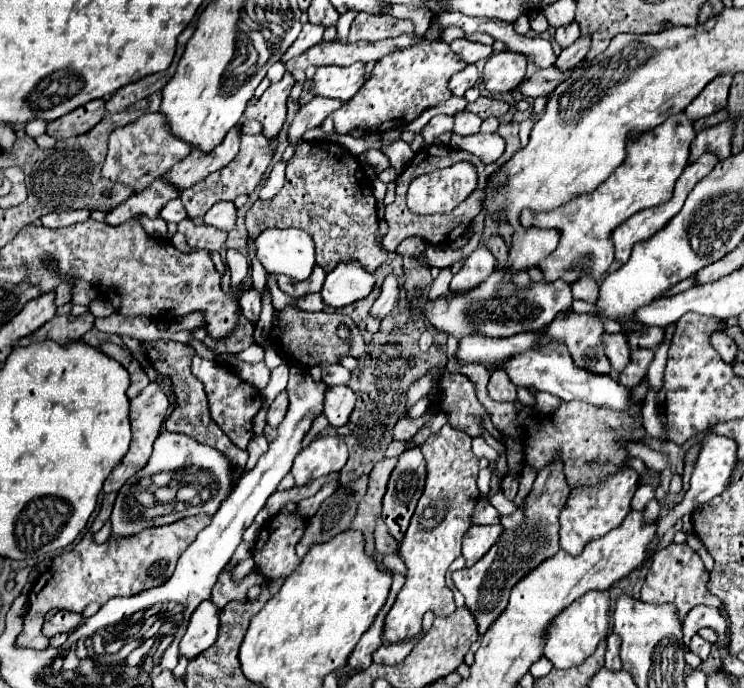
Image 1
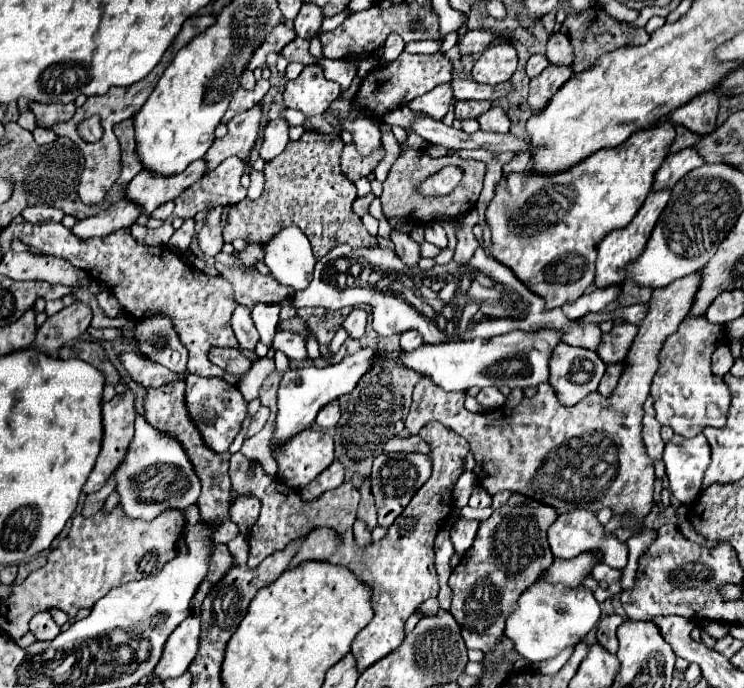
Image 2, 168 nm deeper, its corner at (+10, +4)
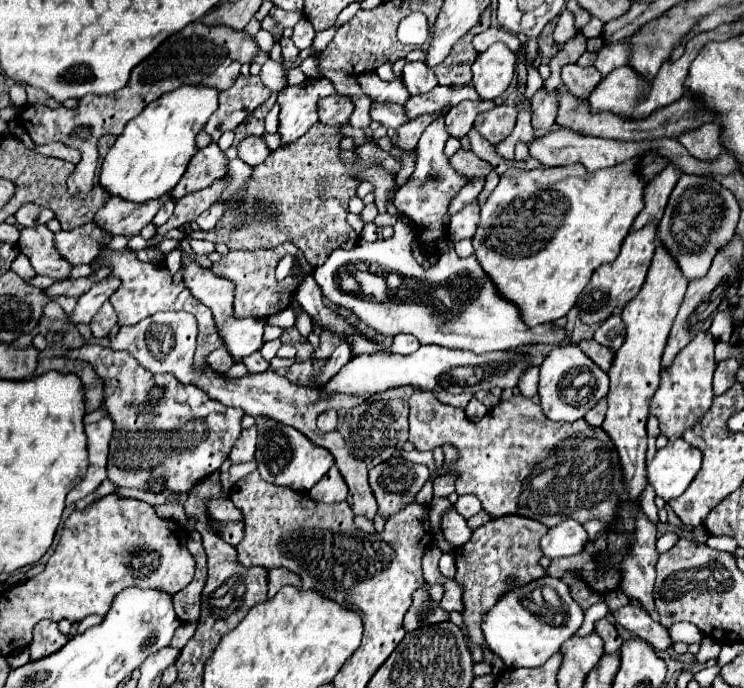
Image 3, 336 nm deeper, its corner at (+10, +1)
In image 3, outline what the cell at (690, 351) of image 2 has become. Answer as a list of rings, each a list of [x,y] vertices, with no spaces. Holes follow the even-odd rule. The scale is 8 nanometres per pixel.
[[[700,332],[694,336],[694,340],[690,344],[686,344],[678,352],[672,366],[662,370],[660,386],[654,392],[654,396],[650,398],[650,414],[654,414],[658,418],[660,432],[664,436],[668,436],[670,442],[680,440],[682,434],[688,428],[696,426],[702,420],[702,416],[708,412],[708,408],[712,406],[712,400],[714,400],[712,379],[716,368],[715,346],[716,340],[708,332]]]

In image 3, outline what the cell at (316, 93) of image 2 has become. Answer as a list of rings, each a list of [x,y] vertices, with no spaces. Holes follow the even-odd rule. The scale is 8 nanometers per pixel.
[[[328,78],[308,80],[298,86],[282,88],[278,94],[280,106],[278,134],[282,136],[282,144],[290,144],[302,134],[306,134],[318,122],[316,112],[318,100],[332,94],[336,94],[336,88]]]

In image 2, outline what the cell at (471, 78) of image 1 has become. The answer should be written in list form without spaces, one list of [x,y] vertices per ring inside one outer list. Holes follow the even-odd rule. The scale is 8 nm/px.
[[[444,83],[444,85],[438,85],[436,89],[424,93],[420,99],[412,99],[408,103],[408,107],[412,111],[422,111],[436,121],[442,121],[450,109],[450,103],[452,103],[452,91],[448,89],[448,83]]]

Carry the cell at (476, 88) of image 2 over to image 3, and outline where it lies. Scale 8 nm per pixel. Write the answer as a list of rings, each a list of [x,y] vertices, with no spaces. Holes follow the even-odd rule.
[[[436,86],[434,90],[412,96],[404,108],[408,112],[408,118],[416,118],[422,114],[434,114],[442,110],[444,106],[456,106],[462,100],[480,100],[480,94],[470,86]]]

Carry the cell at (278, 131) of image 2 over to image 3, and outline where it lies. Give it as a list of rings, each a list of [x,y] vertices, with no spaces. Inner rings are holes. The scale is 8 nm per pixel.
[[[248,136],[238,146],[240,160],[246,162],[246,164],[250,164],[250,166],[256,166],[256,164],[264,162],[268,154],[270,154],[270,148],[266,146],[264,136]]]

